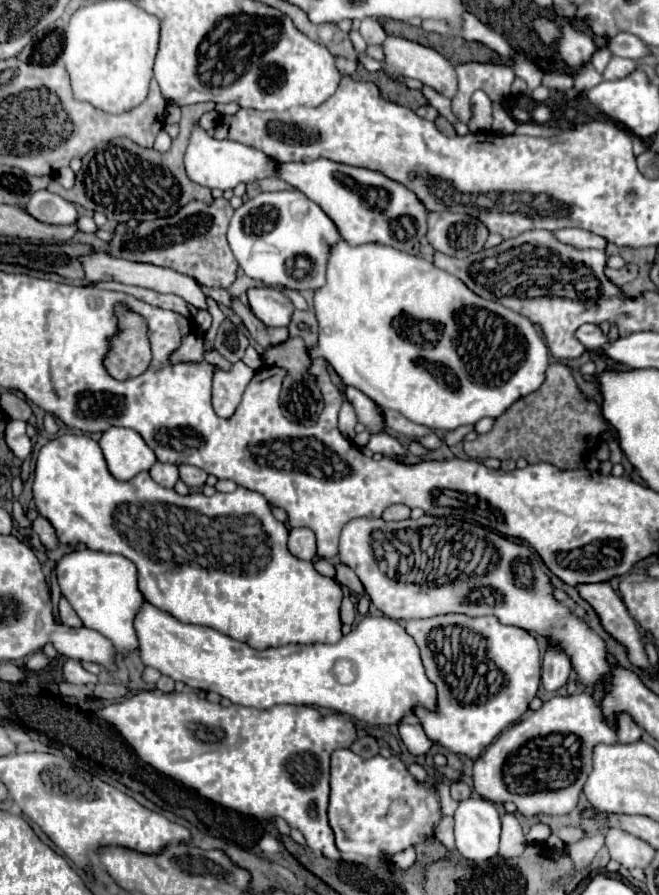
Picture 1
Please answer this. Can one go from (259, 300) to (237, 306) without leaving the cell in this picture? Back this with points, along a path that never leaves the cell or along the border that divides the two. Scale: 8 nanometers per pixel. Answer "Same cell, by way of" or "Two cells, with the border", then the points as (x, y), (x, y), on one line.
Two cells, with the border (248, 304), (250, 305), (252, 312), (264, 324), (266, 324), (266, 326), (288, 327)

